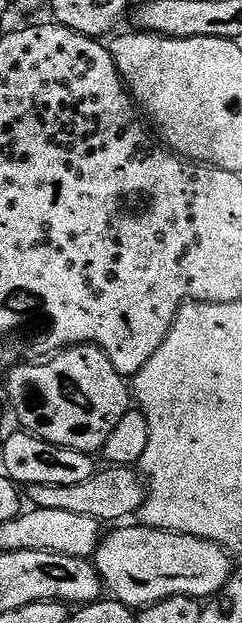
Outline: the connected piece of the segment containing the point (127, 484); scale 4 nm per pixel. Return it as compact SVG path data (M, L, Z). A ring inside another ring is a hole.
M106 466L103 469L103 472L102 469L95 471L94 476L88 478L88 482L80 482L76 486L29 485L29 503L44 510L68 510L72 514L84 514L100 522L107 522L106 520L126 522L129 521L126 520L129 516L137 517L144 499L143 477L133 467Z

